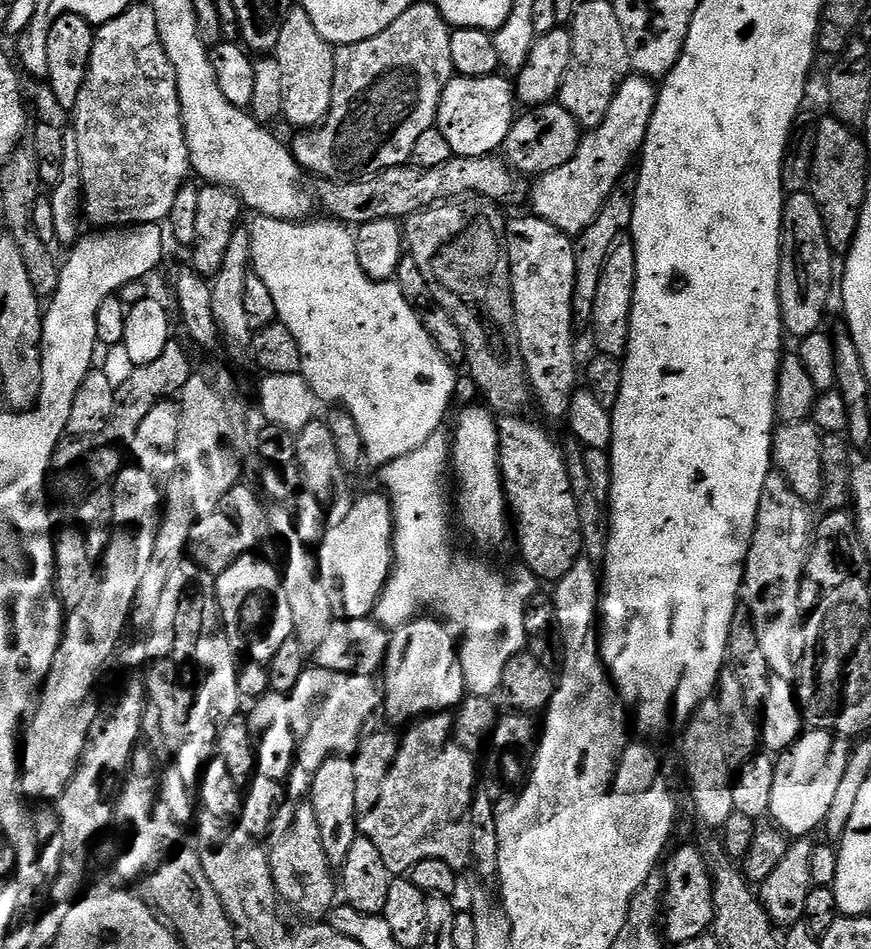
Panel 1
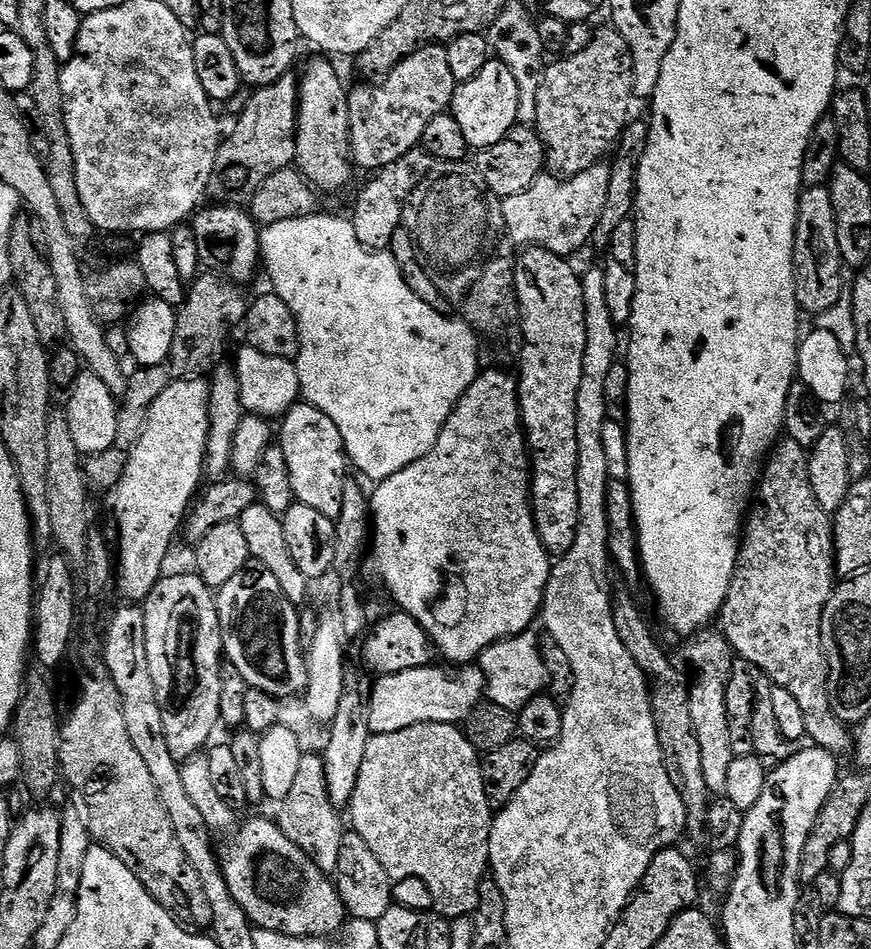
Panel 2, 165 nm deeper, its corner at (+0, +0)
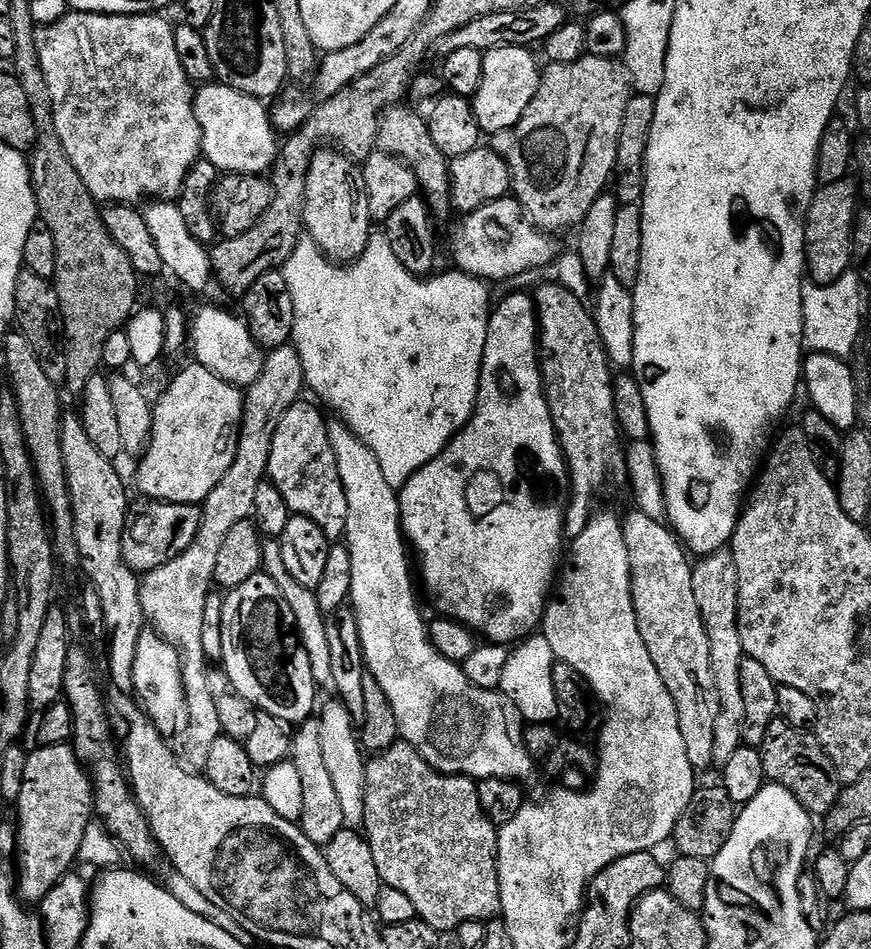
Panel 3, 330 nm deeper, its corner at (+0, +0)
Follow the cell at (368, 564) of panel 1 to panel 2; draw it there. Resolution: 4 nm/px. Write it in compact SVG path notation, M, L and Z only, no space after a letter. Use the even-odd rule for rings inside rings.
M492 368L481 371L477 375L474 383L466 390L466 394L462 394L462 398L458 402L458 406L450 414L450 418L442 426L442 434L438 434L438 442L430 450L430 454L426 454L426 458L422 458L418 462L414 462L410 466L406 466L406 470L402 470L398 474L390 474L390 478L379 481L375 485L376 489L371 489L370 492L370 511L372 514L372 527L374 529L374 552L376 548L376 568L382 572L383 578L386 580L386 584L392 596L396 599L395 607L401 612L409 612L412 617L422 626L422 630L426 630L426 634L432 639L435 651L440 652L448 659L447 663L452 666L459 666L462 664L473 663L485 650L492 644L496 644L499 640L507 640L509 636L521 636L526 631L529 631L533 627L532 623L537 623L538 617L541 615L544 607L544 591L548 585L548 577L552 575L553 561L550 559L550 553L547 548L544 547L542 538L538 534L536 529L536 523L534 522L534 514L532 513L532 470L530 467L530 453L528 451L528 442L524 435L524 423L520 421L520 394L518 391L518 380L515 375L507 376L504 372L499 372L498 369Z

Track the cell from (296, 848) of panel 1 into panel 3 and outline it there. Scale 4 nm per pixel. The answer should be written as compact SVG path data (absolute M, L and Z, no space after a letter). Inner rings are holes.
M309 718L295 729L292 736L290 759L298 769L302 781L302 814L298 821L300 828L310 838L310 842L327 846L330 838L346 827L342 818L342 805L338 803L338 794L334 782L326 770L326 757L322 754L322 734L319 719Z

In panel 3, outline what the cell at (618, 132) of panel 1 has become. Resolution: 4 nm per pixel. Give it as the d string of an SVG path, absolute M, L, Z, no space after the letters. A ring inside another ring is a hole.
M515 198L495 200L467 213L452 240L452 260L457 269L477 280L495 282L544 268L556 260L558 249L551 235L532 225Z

